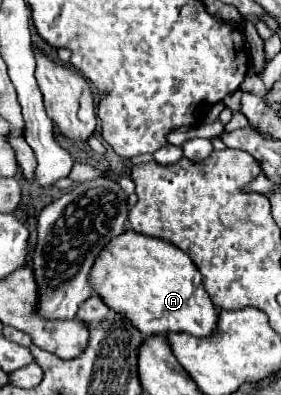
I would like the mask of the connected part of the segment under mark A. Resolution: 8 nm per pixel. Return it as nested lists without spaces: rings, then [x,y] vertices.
[[[125,231],[97,257],[91,271],[91,283],[95,293],[103,297],[113,311],[131,319],[145,337],[169,333],[205,337],[213,335],[217,329],[219,311],[203,287],[199,269],[169,241]]]

